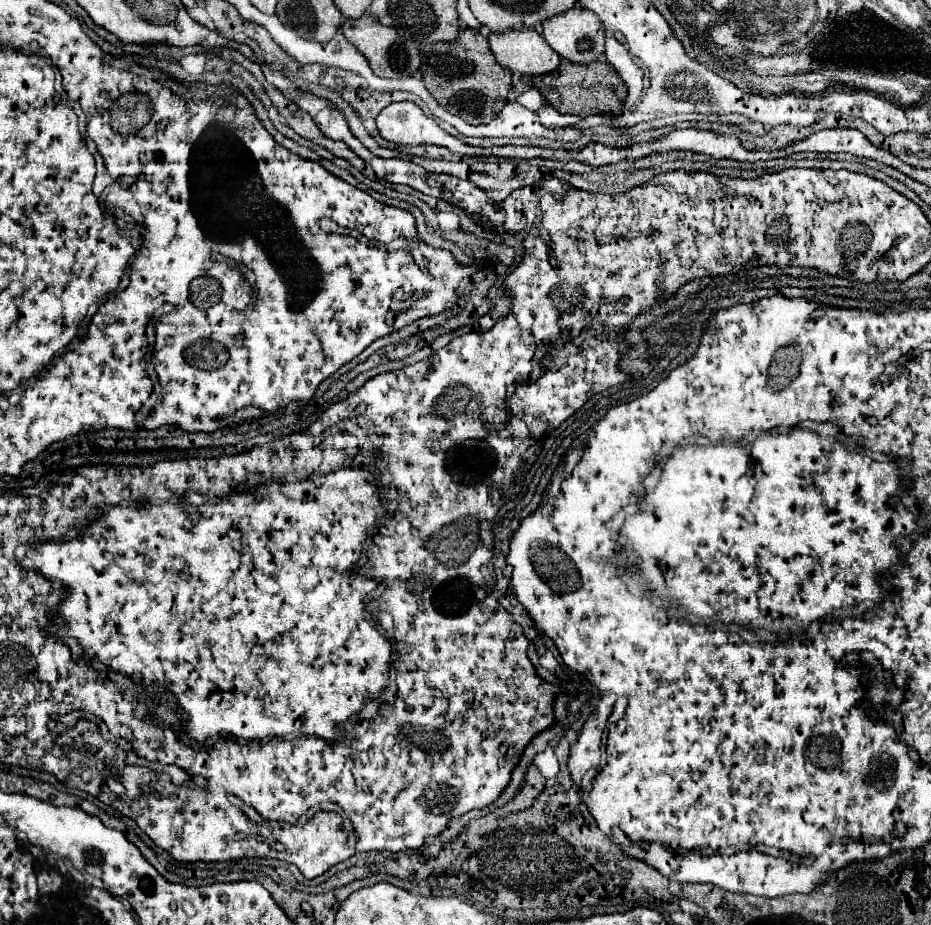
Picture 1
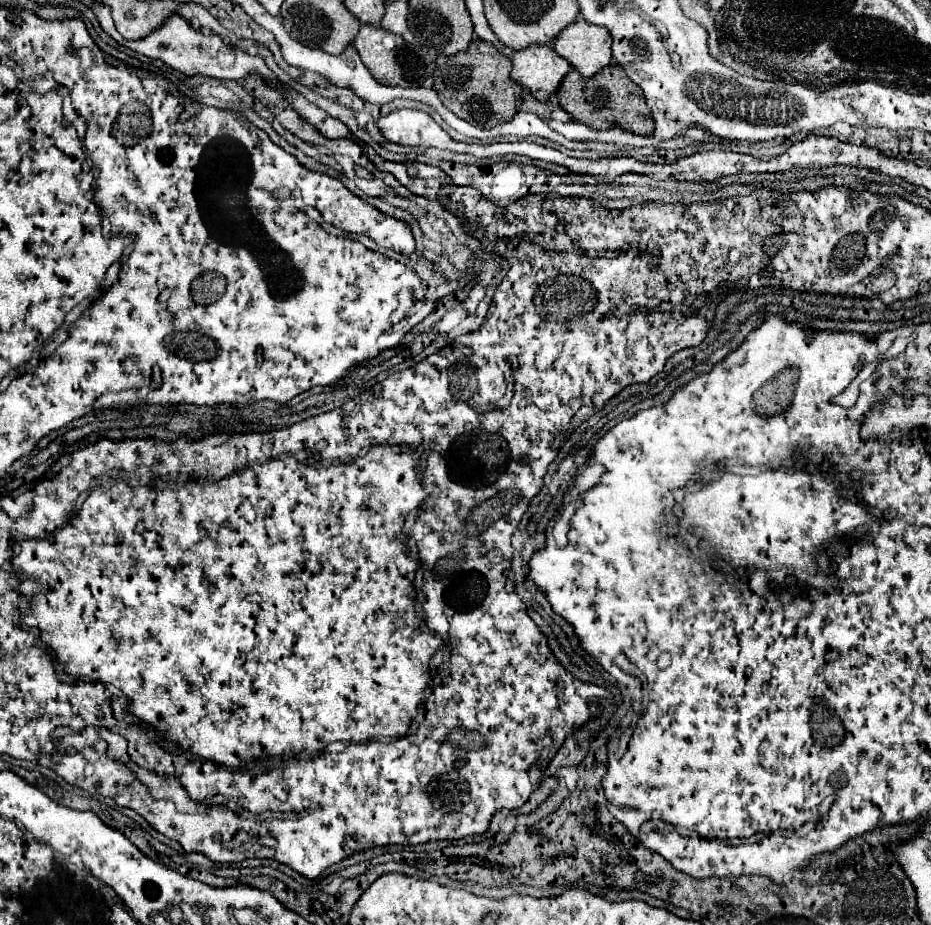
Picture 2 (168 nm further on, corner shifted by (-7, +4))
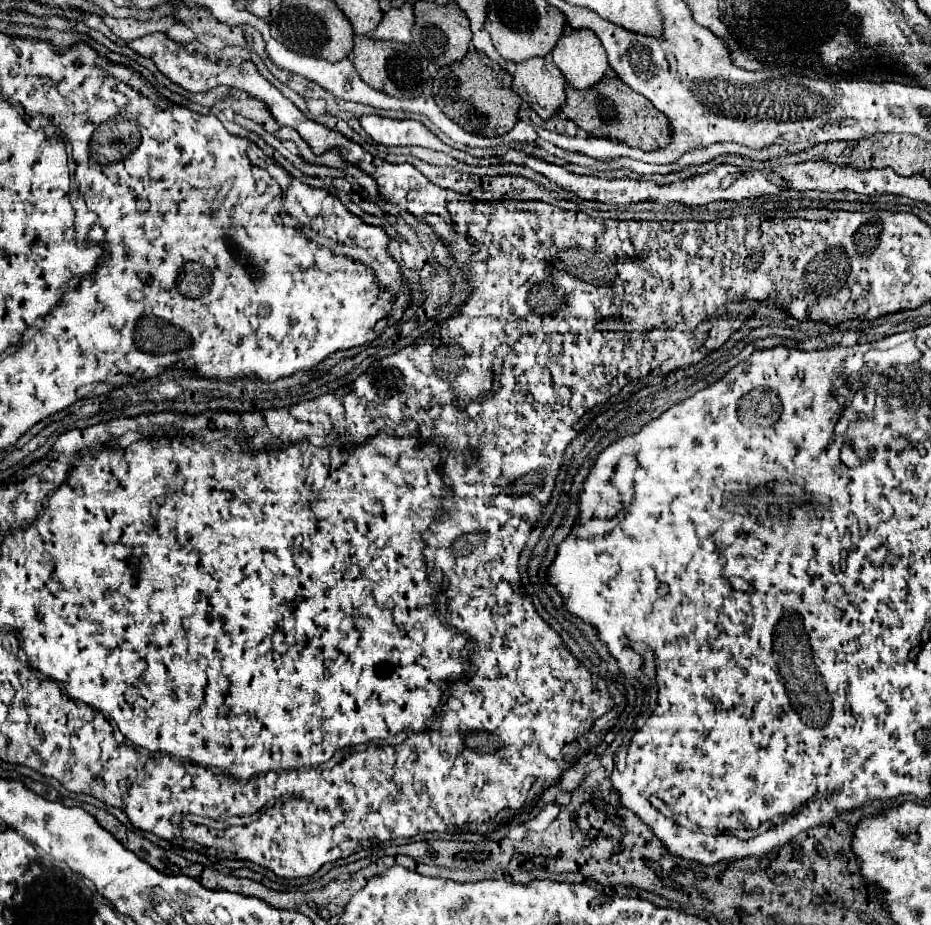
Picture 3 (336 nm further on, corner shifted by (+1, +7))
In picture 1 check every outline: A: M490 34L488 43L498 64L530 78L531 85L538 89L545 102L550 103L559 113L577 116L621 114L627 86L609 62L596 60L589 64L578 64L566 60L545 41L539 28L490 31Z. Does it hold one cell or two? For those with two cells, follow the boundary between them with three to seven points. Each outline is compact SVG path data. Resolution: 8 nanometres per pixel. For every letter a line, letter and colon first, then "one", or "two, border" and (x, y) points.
A: two, border (562, 58), (555, 69), (543, 75), (536, 75), (531, 79)

